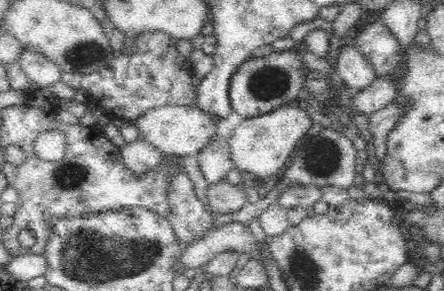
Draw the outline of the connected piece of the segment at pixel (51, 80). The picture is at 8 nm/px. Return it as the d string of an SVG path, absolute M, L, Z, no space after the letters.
M23 49L18 64L25 72L25 75L29 77L29 80L37 83L40 88L53 86L55 82L61 80L63 73L59 65L55 64L51 59L30 50Z

